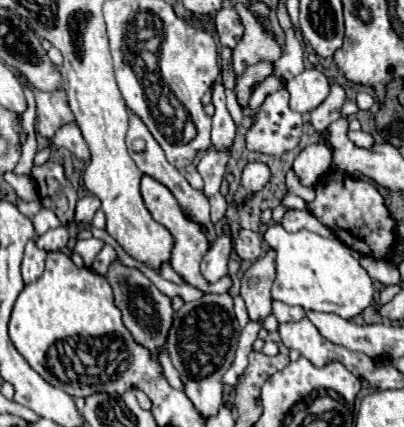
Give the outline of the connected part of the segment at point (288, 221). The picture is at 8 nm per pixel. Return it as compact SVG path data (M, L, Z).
M290 210L284 214L282 222L280 222L288 232L296 232L296 230L310 230L310 232L316 232L324 238L330 238L330 240L338 240L336 234L326 226L322 224L320 220L316 220L312 214L304 212L304 210Z

